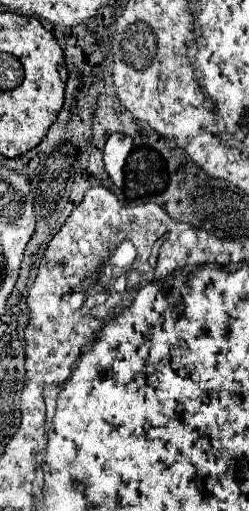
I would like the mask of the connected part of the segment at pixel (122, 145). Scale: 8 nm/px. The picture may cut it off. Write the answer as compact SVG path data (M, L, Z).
M112 133L106 141L106 147L104 147L104 167L106 167L106 173L114 173L110 169L118 169L116 173L120 173L120 167L122 165L128 165L128 161L132 163L132 159L128 159L128 153L132 151L132 139L128 135L122 135L122 133Z

